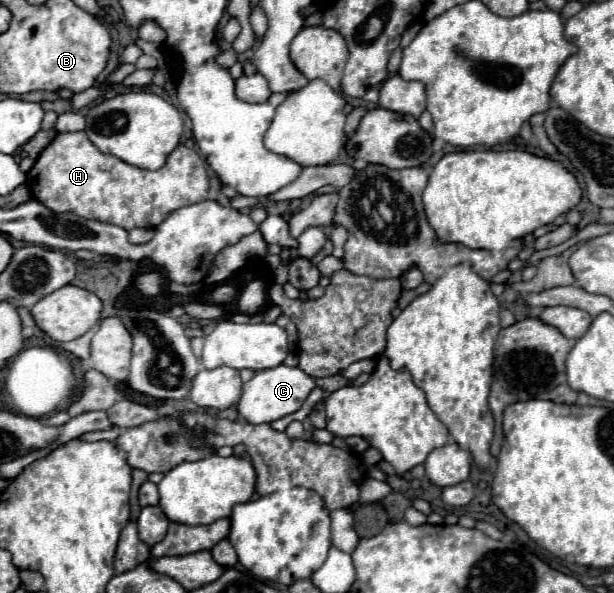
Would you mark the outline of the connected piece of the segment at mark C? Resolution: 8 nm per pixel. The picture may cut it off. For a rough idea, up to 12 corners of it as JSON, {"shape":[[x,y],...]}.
{"shape":[[300,368],[260,370],[242,384],[250,424],[296,412],[314,378]]}

